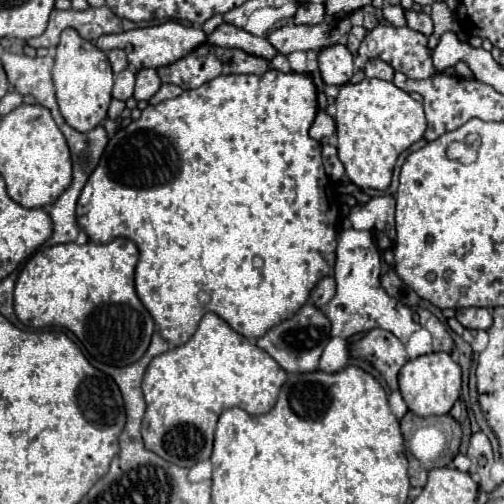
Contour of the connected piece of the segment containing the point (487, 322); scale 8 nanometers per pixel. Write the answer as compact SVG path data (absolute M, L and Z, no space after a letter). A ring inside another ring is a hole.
M480 307L456 309L456 319L466 329L488 329L492 325L492 313L488 309L480 309Z

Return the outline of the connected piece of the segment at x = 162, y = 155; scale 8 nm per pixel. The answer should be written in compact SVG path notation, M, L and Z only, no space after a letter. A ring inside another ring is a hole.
M270 69L264 75L220 75L198 89L184 91L176 99L168 99L160 105L148 105L142 111L138 121L132 121L126 129L120 129L108 141L98 167L92 171L92 175L88 177L80 193L80 199L76 205L78 225L82 231L86 231L86 235L94 243L108 243L112 237L126 237L138 245L140 259L138 259L136 277L134 277L136 293L142 305L154 317L156 331L170 345L176 345L176 347L184 345L194 335L202 315L208 311L222 317L234 331L238 331L246 339L258 339L262 337L262 333L266 333L266 329L270 329L272 325L278 325L278 321L292 317L306 303L312 287L324 275L332 275L338 211L334 211L330 205L336 193L328 185L328 179L322 173L322 157L320 157L322 145L318 145L318 141L308 137L308 127L312 125L316 113L318 113L316 87L312 79L304 73L278 73L276 69Z

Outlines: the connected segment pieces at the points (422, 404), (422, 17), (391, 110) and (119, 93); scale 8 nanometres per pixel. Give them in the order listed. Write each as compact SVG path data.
M428 353L428 355L422 355L422 357L410 359L400 371L402 371L402 381L398 377L400 393L402 393L402 399L406 401L408 409L414 415L418 415L418 417L430 417L430 415L446 415L446 413L450 413L452 405L456 403L456 399L460 395L460 385L462 385L460 365L450 357L450 353Z
M406 9L404 15L406 15L406 23L408 23L410 29L420 31L420 33L424 33L426 37L432 35L432 29L434 29L434 27L432 27L430 15L426 15L424 11L414 11L414 9Z
M364 79L340 87L336 97L336 137L338 157L346 167L346 175L362 189L388 189L396 159L412 143L420 141L426 131L422 103L414 101L392 81Z
M124 69L122 73L116 75L114 79L114 89L112 89L112 97L114 99L120 99L120 101L126 101L132 97L134 93L134 83L136 83L136 77L130 69Z

